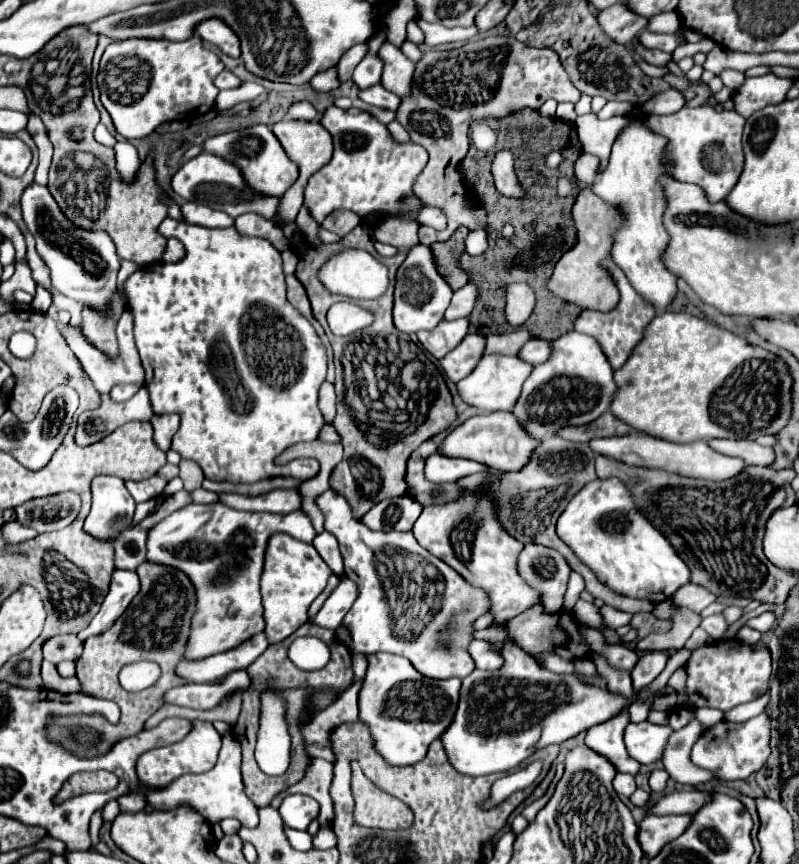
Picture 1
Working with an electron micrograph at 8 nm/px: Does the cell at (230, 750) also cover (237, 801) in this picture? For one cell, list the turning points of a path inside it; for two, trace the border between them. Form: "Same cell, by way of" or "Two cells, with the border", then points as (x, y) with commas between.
Same cell, by way of (230, 804)

